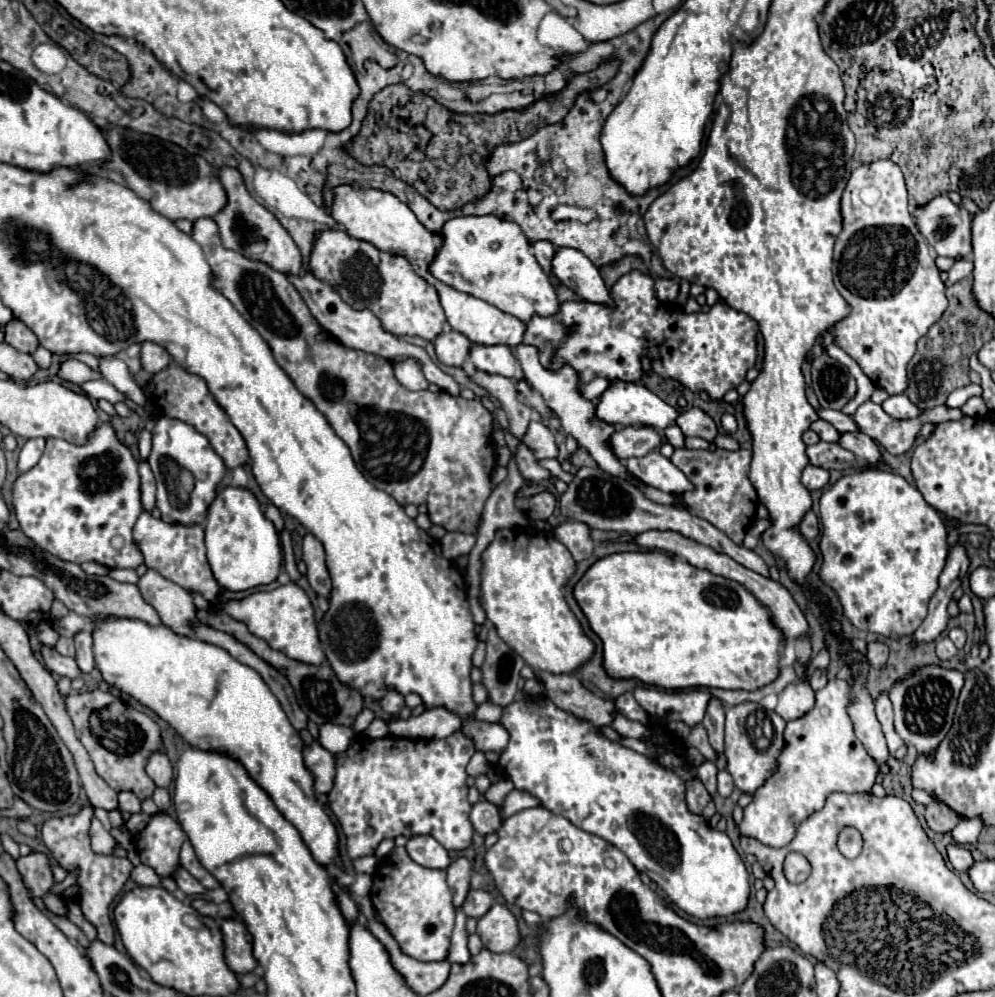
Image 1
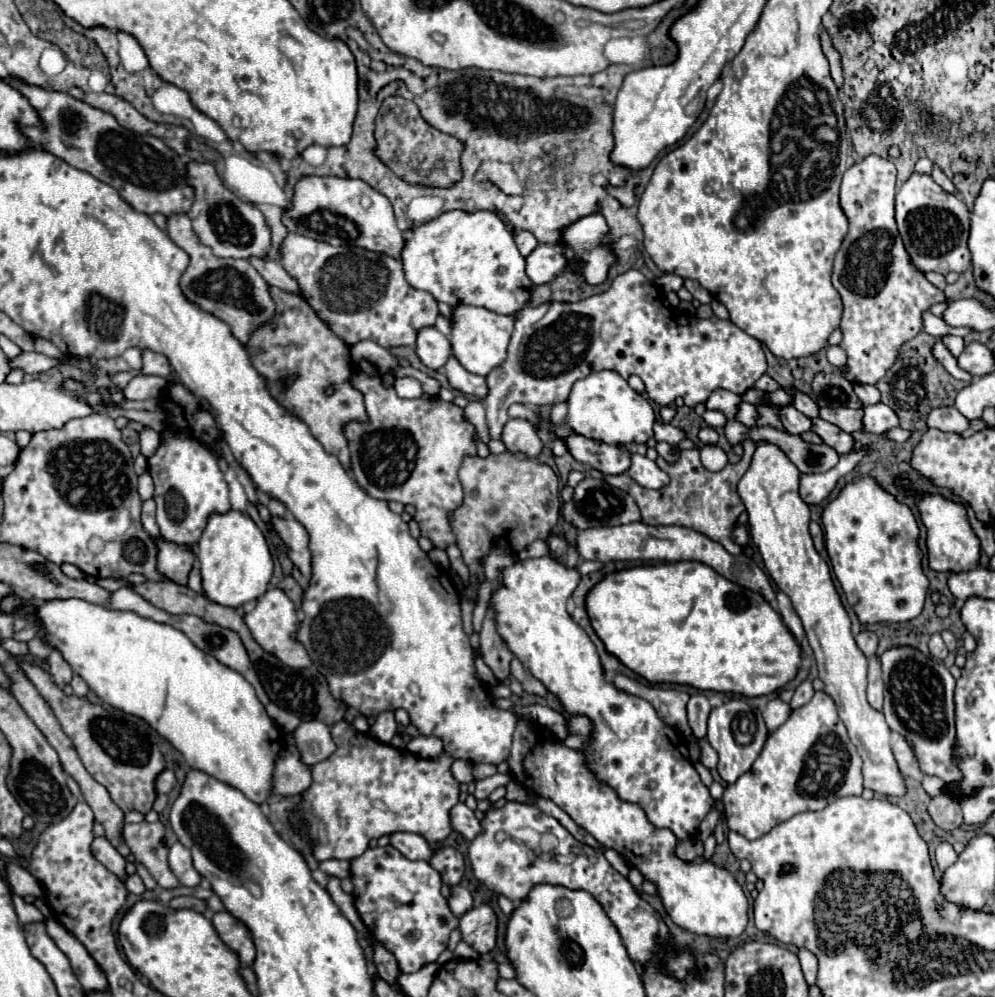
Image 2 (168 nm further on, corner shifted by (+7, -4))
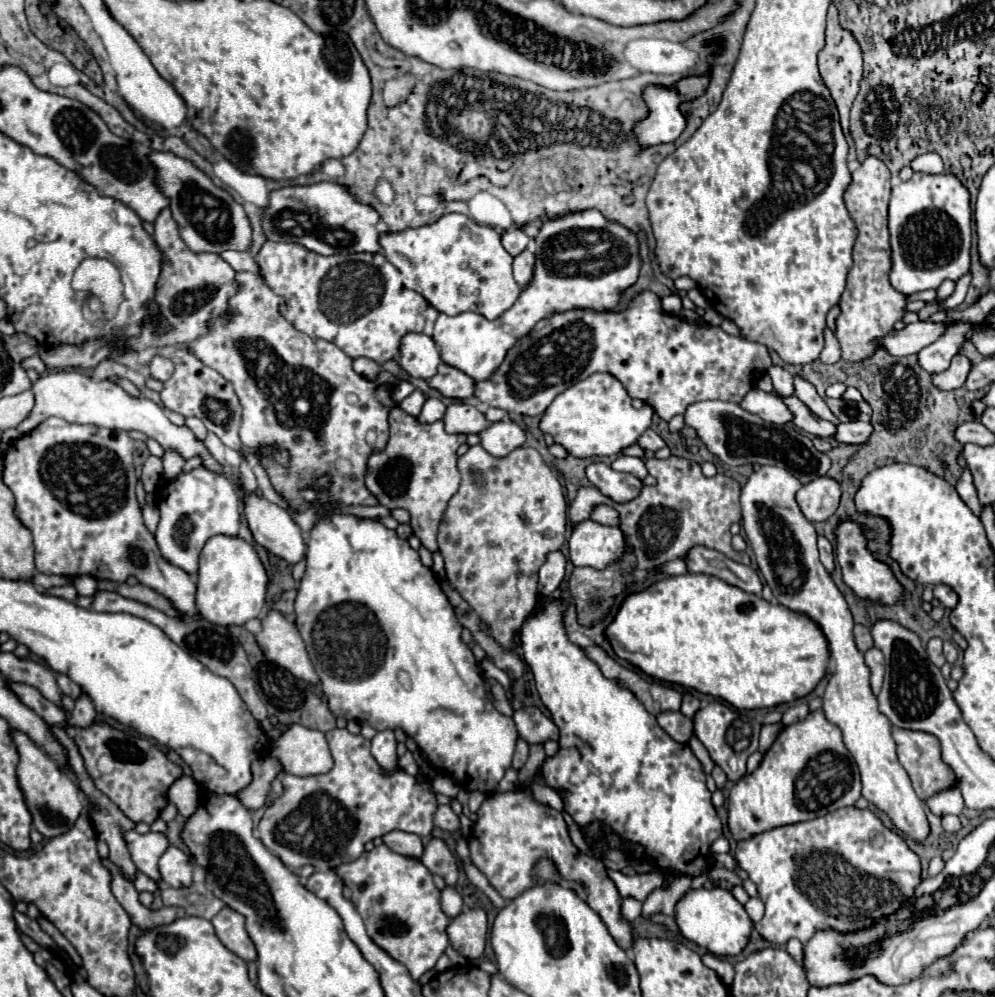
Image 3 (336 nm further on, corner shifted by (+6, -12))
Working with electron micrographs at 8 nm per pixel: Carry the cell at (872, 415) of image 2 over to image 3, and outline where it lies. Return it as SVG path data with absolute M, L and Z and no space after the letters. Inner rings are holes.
M846 422L838 424L836 428L836 440L844 444L866 444L874 434L874 428L870 422Z

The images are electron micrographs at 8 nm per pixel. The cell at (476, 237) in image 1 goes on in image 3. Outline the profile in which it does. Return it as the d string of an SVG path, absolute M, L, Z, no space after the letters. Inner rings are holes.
M446 214L434 224L380 236L384 256L402 272L406 288L420 292L444 314L476 312L488 320L500 318L518 300L522 288L512 276L512 256L504 252L500 234L464 214Z

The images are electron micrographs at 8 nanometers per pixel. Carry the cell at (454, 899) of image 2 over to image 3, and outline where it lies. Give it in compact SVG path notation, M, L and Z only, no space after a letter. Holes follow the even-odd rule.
M446 886L446 888L442 890L442 910L444 910L444 914L446 914L448 918L456 918L456 916L462 912L462 906L464 906L462 896L460 896L454 888Z

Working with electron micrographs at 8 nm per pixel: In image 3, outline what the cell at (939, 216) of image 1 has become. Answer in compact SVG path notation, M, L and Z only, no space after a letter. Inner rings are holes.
M916 172L908 182L900 182L892 188L890 198L890 244L892 244L892 272L890 284L910 296L928 288L938 288L944 280L958 280L970 270L970 248L972 248L972 226L968 206L970 194L954 174L924 174Z

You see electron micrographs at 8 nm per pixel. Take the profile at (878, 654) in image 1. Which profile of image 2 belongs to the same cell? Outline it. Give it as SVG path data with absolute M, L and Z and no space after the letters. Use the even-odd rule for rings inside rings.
M861 630L861 632L855 636L855 642L857 642L857 646L861 648L861 652L863 652L865 656L873 656L873 654L877 652L877 636L875 636L875 632L871 632L871 630Z

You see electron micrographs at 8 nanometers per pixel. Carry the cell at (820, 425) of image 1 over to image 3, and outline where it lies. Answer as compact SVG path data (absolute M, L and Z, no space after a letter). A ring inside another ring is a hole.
M752 388L746 398L740 402L740 406L762 420L768 420L772 424L788 424L792 422L792 412L790 408L780 400L776 394L762 392L760 388Z

